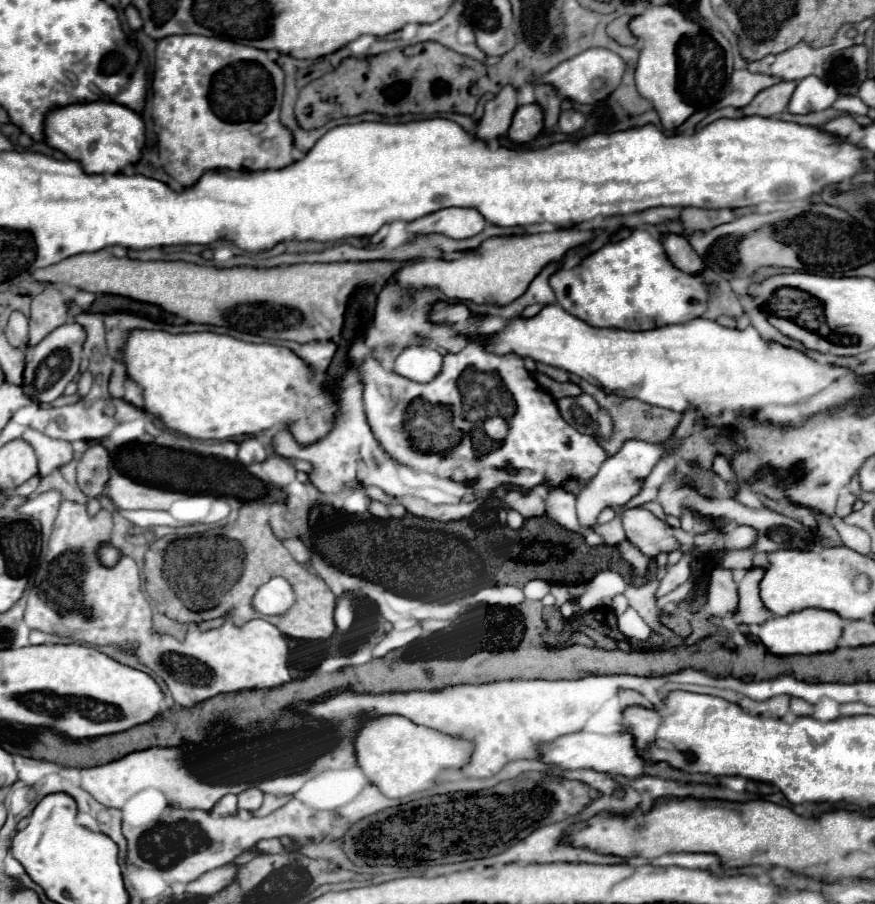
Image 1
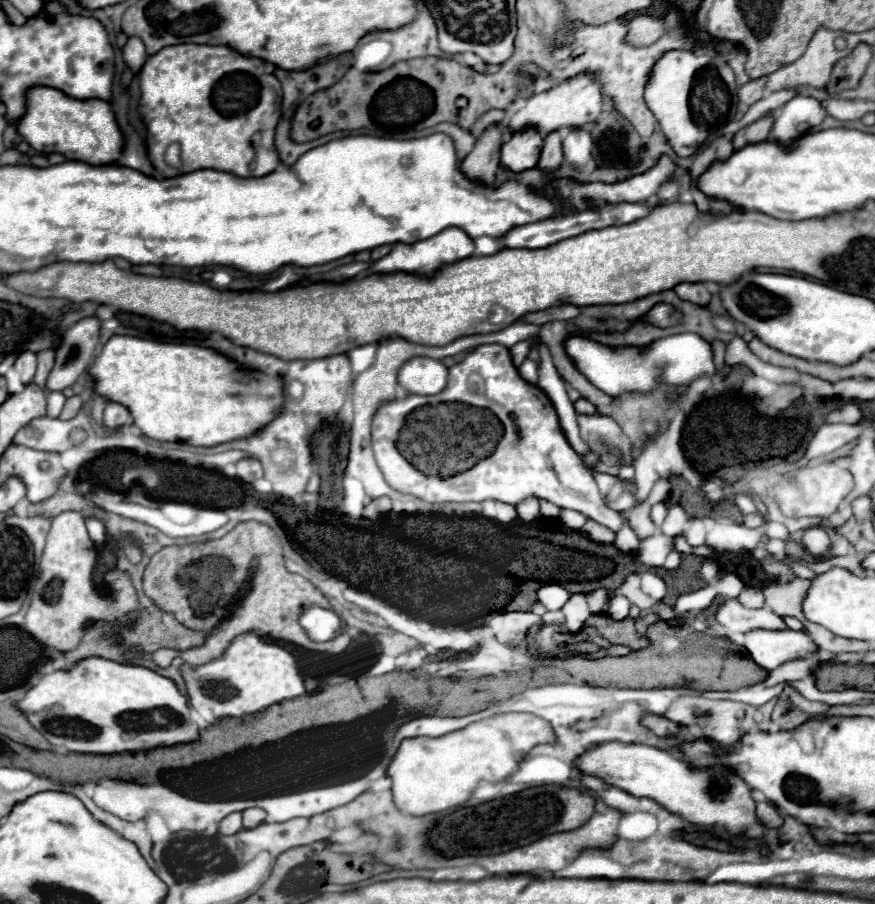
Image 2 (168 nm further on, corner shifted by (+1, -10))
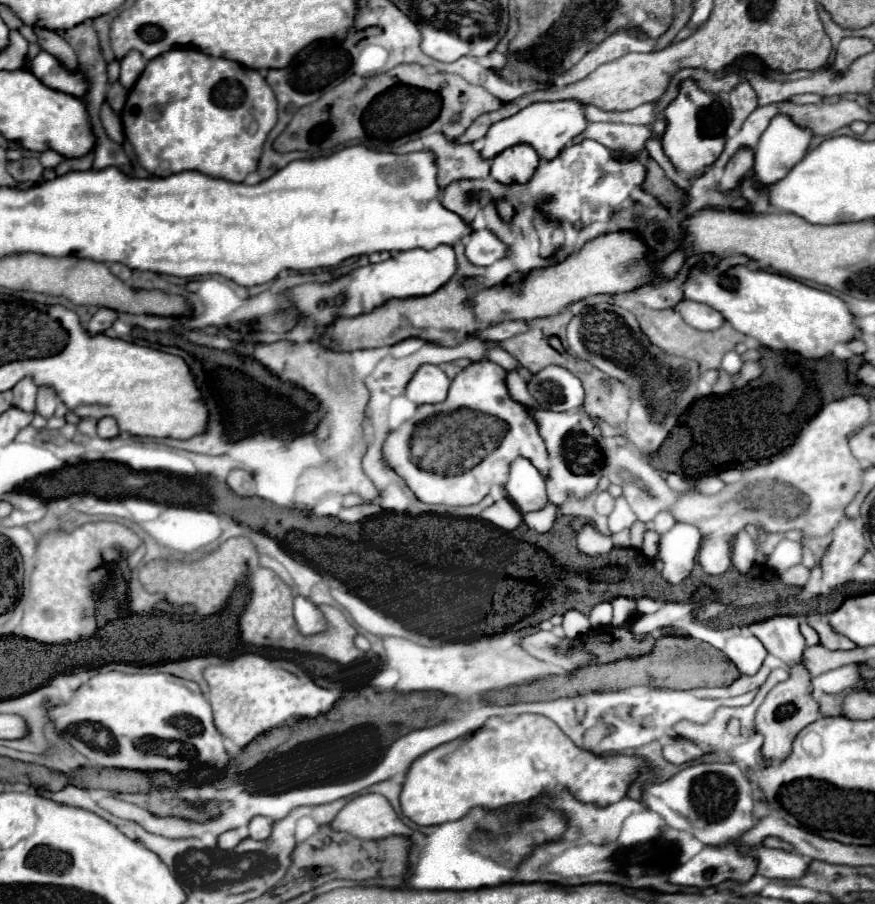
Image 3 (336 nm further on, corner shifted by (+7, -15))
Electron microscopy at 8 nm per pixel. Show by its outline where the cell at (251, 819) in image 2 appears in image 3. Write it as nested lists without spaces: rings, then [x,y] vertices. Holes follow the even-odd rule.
[[[256,816],[252,818],[252,822],[248,824],[248,830],[250,830],[250,838],[254,840],[266,840],[272,832],[272,820],[270,818],[264,818],[264,816]]]

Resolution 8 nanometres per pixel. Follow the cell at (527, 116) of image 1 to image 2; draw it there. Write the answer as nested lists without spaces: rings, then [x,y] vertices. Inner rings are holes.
[[[524,127],[512,133],[512,137],[502,145],[500,163],[514,173],[534,167],[540,159],[542,141],[544,137],[536,127]]]

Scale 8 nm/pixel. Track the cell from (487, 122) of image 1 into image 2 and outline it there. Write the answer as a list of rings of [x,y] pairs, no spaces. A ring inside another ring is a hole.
[[[492,123],[478,137],[474,149],[462,161],[462,171],[466,173],[466,177],[482,183],[494,183],[494,175],[500,165],[500,147],[502,129],[498,123]]]

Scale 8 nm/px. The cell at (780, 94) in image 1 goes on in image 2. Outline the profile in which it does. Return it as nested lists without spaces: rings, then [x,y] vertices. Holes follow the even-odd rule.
[[[768,115],[768,119],[758,119],[756,123],[750,123],[748,127],[740,129],[734,135],[734,149],[740,149],[748,143],[758,143],[770,137],[772,131],[772,123],[774,123],[774,115]]]

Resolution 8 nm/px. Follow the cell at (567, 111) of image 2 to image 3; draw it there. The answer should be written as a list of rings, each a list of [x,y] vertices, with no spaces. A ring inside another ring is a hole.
[[[562,100],[562,102],[536,102],[520,110],[518,114],[500,120],[490,126],[490,132],[484,136],[484,146],[480,150],[482,158],[494,158],[502,150],[516,146],[516,144],[530,144],[542,160],[552,160],[562,152],[562,148],[576,138],[580,132],[586,128],[586,118],[584,118],[584,106],[574,102],[574,100]]]

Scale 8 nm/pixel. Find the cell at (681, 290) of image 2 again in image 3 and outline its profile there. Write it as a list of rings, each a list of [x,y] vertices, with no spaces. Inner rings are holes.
[[[684,300],[676,306],[676,310],[684,318],[684,322],[688,322],[690,326],[694,326],[698,330],[716,330],[726,322],[718,310],[714,310],[706,304],[700,304],[700,302],[686,302]]]

